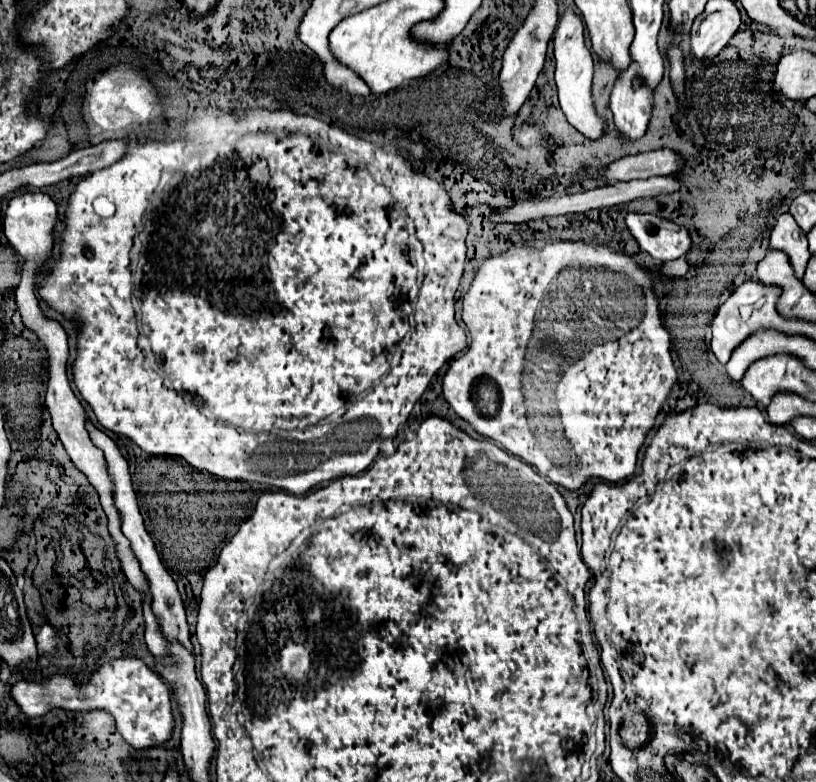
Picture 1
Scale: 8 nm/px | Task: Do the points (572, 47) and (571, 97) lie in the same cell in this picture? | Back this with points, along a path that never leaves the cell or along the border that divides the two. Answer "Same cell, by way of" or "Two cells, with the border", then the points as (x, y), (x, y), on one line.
Same cell, by way of (568, 72)

